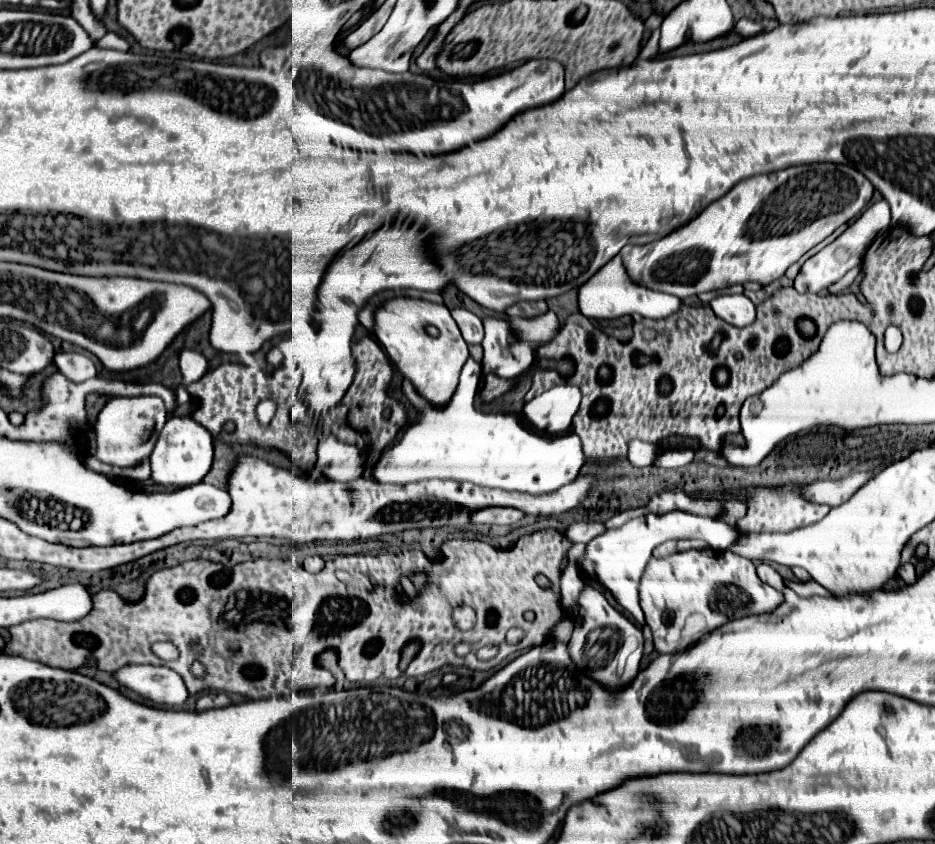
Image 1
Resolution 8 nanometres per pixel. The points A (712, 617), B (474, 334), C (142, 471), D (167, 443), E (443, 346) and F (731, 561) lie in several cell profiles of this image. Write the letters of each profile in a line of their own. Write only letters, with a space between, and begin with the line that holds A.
A F
B
C
D
E

